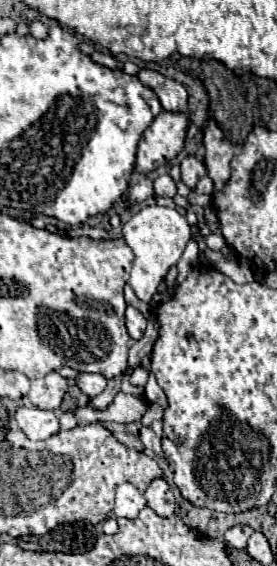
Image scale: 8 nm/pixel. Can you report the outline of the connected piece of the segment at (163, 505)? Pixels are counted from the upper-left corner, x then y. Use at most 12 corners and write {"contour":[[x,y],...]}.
{"contour":[[164,478],[150,482],[144,498],[158,516],[174,514],[174,494]]}

